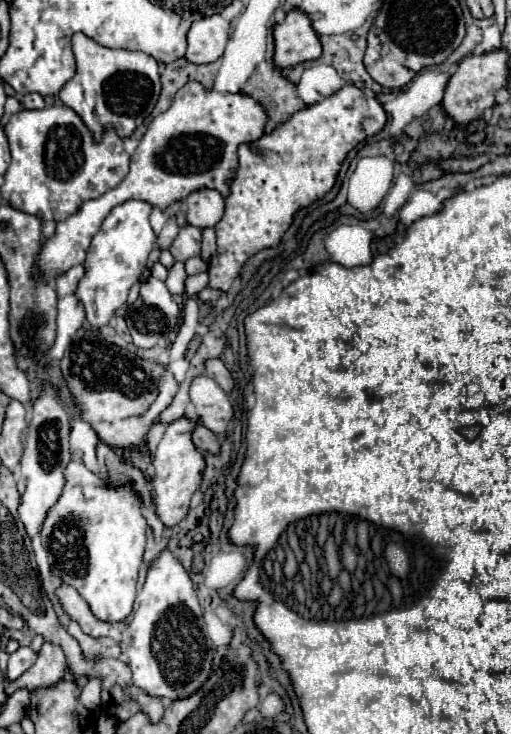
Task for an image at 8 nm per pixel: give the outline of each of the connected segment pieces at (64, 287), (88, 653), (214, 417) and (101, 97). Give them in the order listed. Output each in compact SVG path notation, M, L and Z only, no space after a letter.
M74 266L74 268L70 268L68 272L64 272L64 274L60 274L58 278L56 278L56 294L58 294L58 298L64 298L66 294L72 294L72 292L76 292L76 286L78 286L78 282L82 280L82 276L84 276L84 268L82 266Z
M70 622L68 634L74 636L82 648L82 654L86 660L96 660L96 658L118 658L120 648L114 640L110 638L92 638L82 632L82 628L76 622Z
M196 376L190 384L190 402L196 408L198 420L214 434L224 436L226 424L232 418L232 402L228 394L210 378Z
M82 32L72 36L72 48L78 64L74 74L76 80L70 80L62 86L58 94L60 100L64 106L72 106L72 110L90 128L96 142L102 140L106 126L114 126L120 138L130 136L152 112L160 96L158 62L144 52L104 48Z

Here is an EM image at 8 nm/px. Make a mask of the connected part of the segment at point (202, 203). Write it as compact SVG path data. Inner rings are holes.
M204 188L198 192L190 192L186 196L188 204L188 222L196 228L214 226L224 214L224 198L220 192Z

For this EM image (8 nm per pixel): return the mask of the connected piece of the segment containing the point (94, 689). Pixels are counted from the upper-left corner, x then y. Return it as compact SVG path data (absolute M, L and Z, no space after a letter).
M92 678L90 682L86 682L82 686L82 694L80 694L80 702L88 708L88 710L98 710L100 708L100 678Z

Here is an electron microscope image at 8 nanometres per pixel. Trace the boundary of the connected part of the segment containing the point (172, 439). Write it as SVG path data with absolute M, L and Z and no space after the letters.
M180 418L176 422L172 422L166 428L166 432L164 432L164 436L162 436L162 440L160 440L154 456L152 456L152 464L156 468L154 478L150 480L152 490L154 490L152 502L154 502L156 516L168 528L176 526L188 514L190 498L192 498L194 490L200 488L200 482L202 482L204 458L202 458L200 450L194 448L192 438L190 438L194 426L196 426L196 422L188 420L188 418Z

